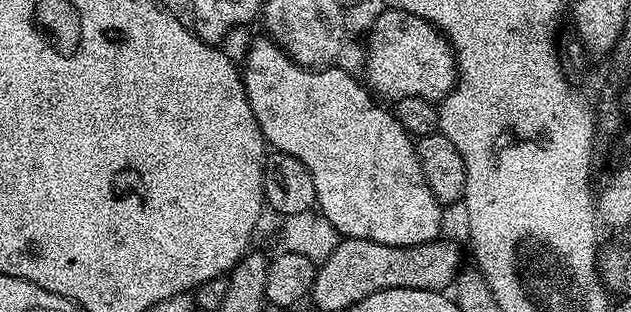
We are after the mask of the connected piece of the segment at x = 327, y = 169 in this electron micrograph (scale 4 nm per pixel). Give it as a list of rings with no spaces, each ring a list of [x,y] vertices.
[[[264,39],[250,43],[243,61],[245,93],[247,102],[251,102],[251,114],[255,114],[255,122],[259,122],[270,149],[299,158],[299,162],[311,170],[311,178],[315,178],[316,207],[327,222],[342,237],[363,238],[387,246],[419,246],[438,239],[442,235],[443,205],[431,194],[431,186],[427,186],[423,178],[414,137],[403,130],[396,115],[390,109],[388,112],[380,108],[385,106],[351,73],[338,66],[304,68],[286,56],[273,39]]]

